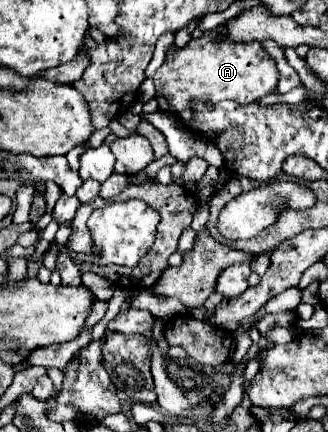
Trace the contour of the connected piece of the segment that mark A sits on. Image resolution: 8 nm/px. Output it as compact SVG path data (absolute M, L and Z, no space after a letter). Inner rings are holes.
M222 26L202 32L200 38L192 38L184 48L170 46L166 50L166 60L152 78L156 84L158 108L162 112L170 112L188 122L192 120L192 100L212 104L234 100L244 106L276 90L280 74L274 60L264 52L262 44L228 44L226 40L212 40L220 28Z

